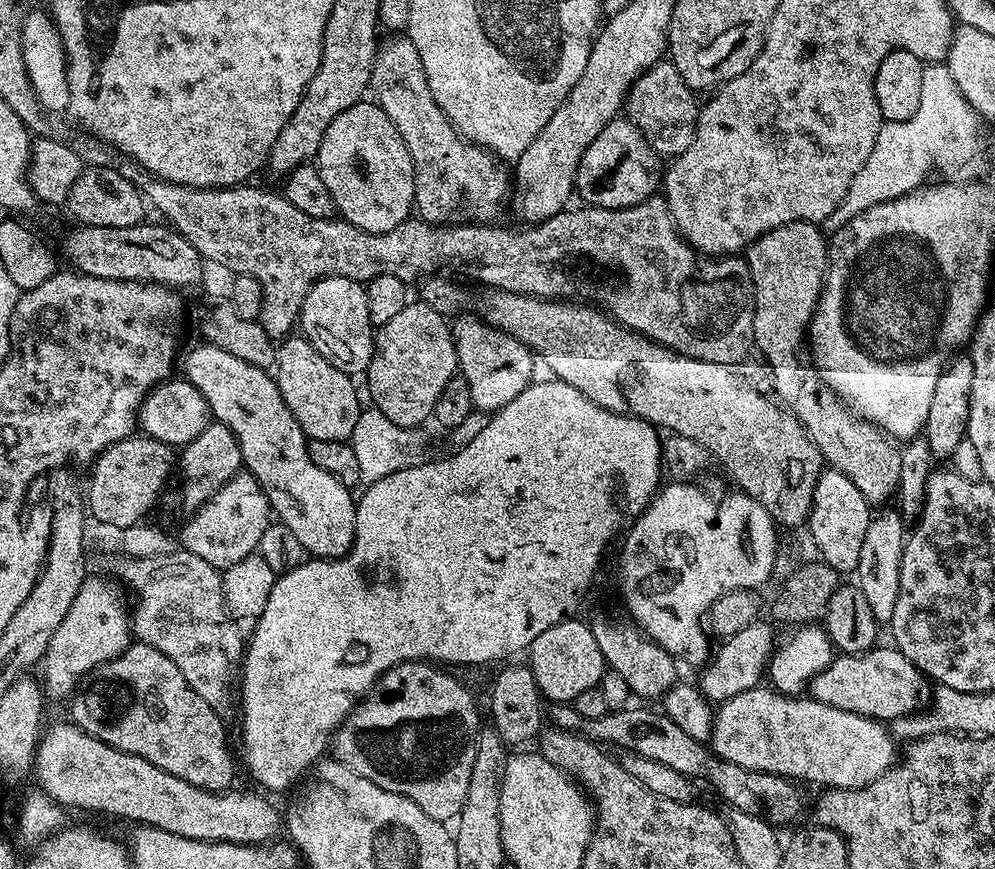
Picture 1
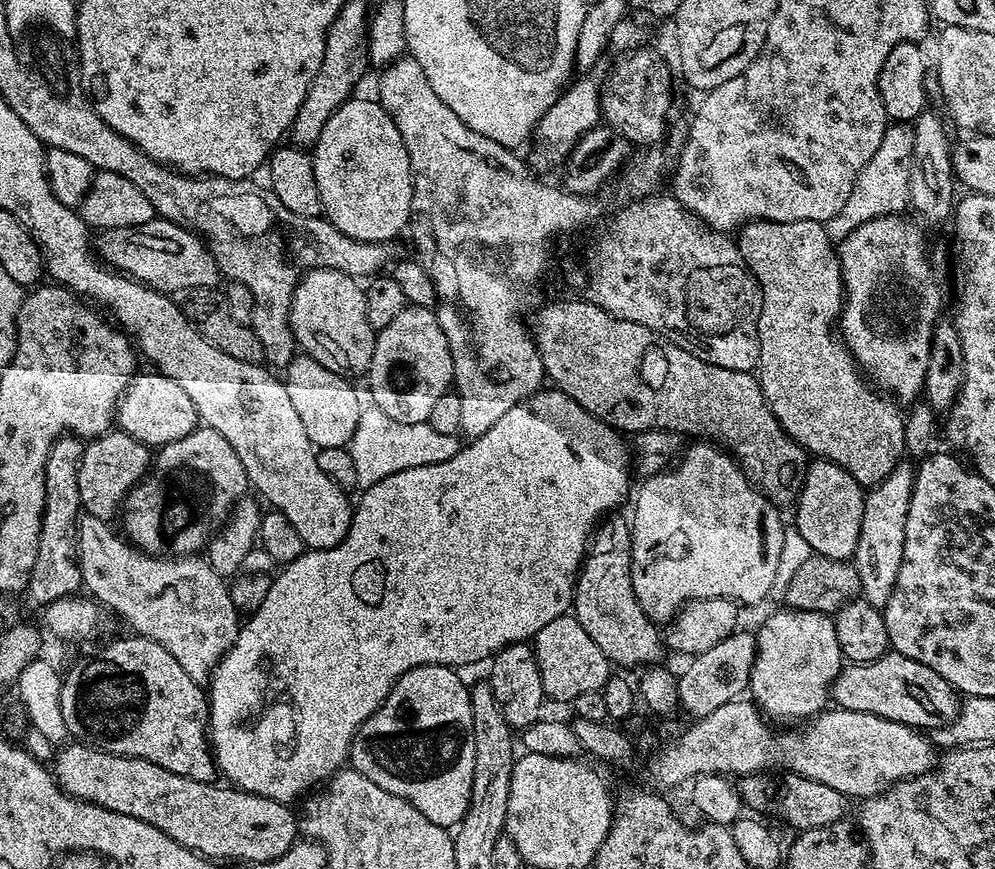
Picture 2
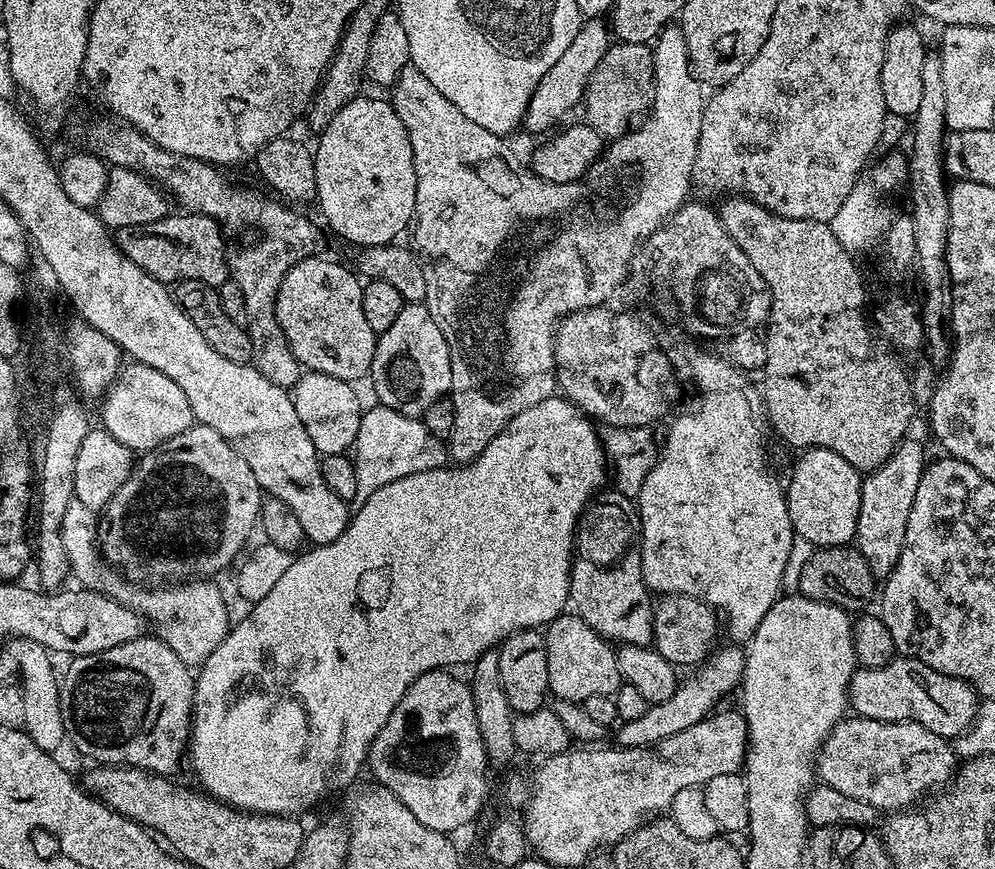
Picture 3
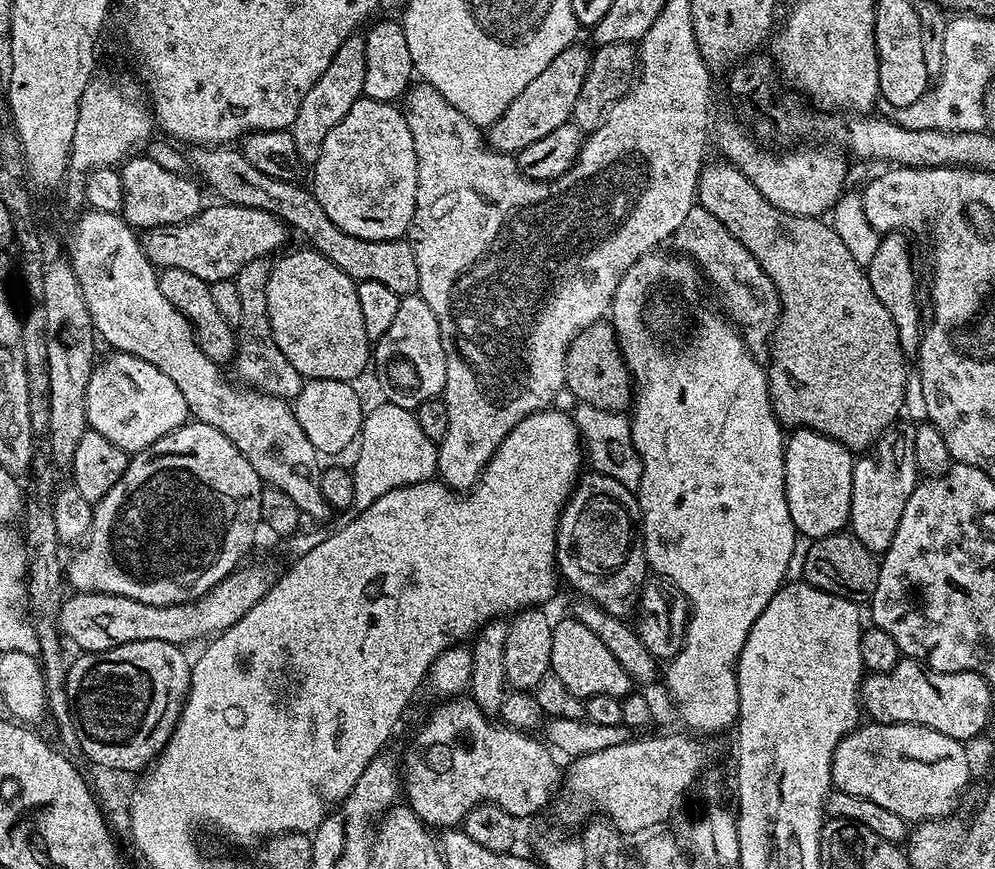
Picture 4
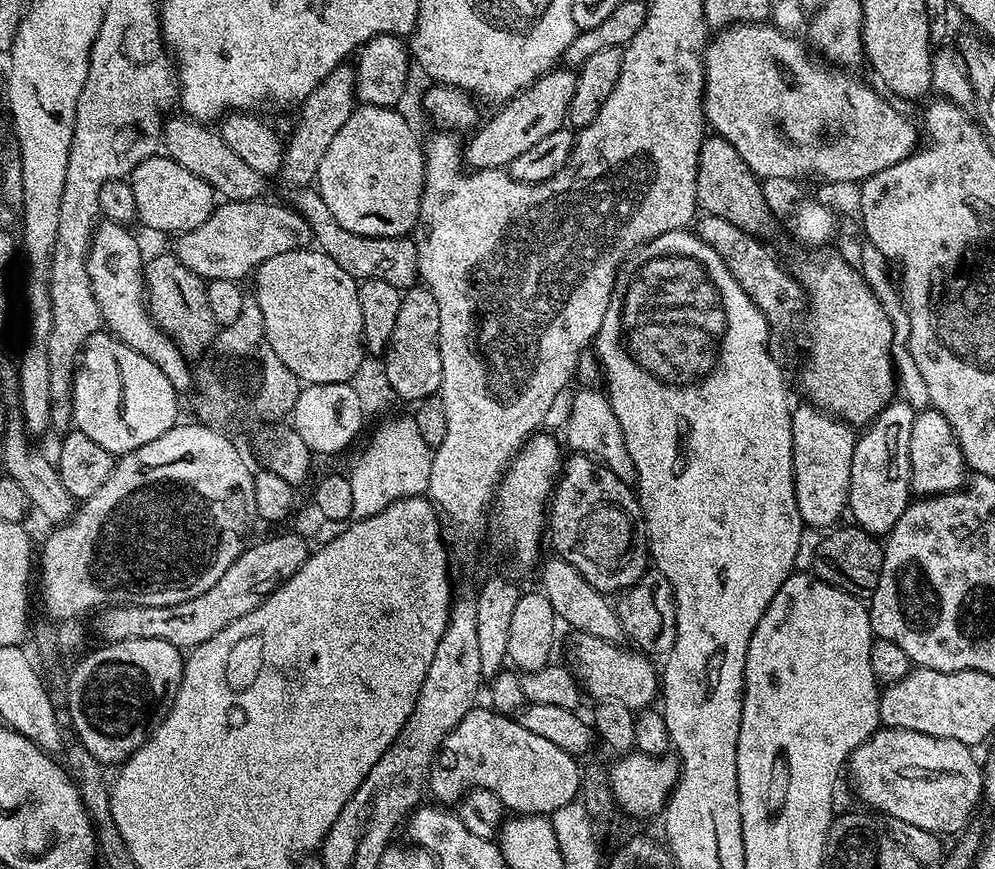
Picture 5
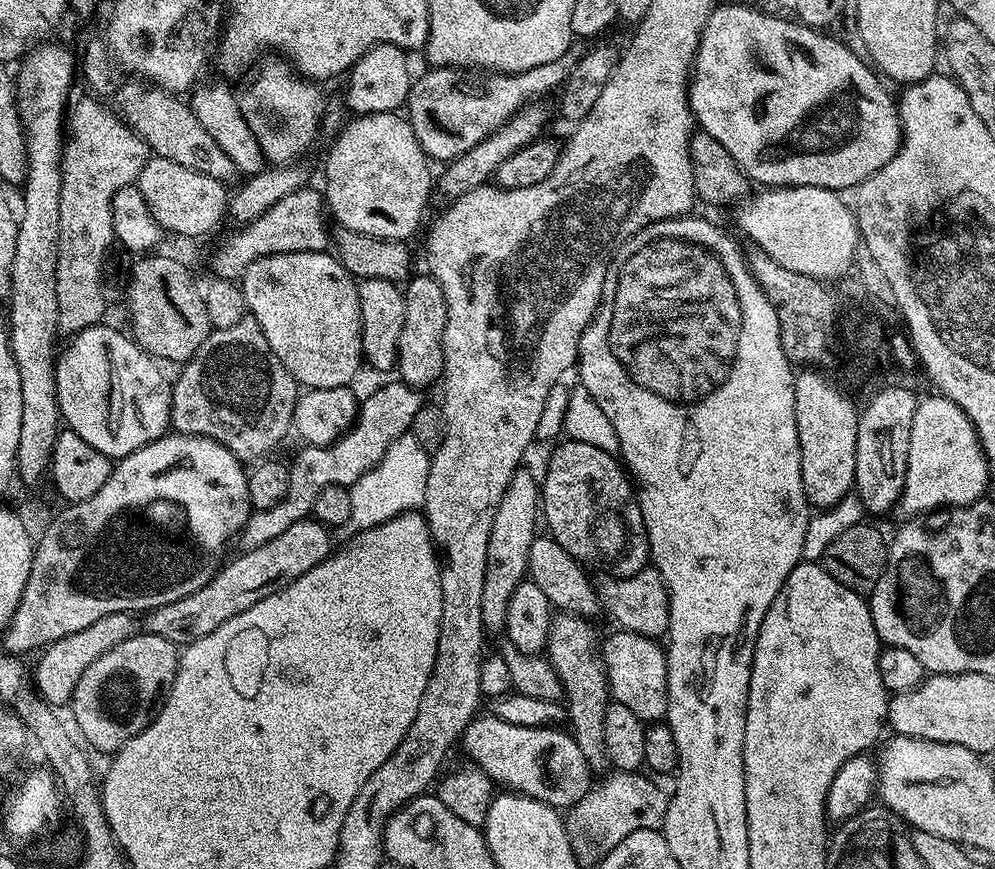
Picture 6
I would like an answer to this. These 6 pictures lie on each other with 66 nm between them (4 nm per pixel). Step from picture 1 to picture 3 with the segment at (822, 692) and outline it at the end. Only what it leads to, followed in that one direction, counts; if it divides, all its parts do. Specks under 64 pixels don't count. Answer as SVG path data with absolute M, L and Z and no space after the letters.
M900 656L886 666L857 667L848 683L848 703L858 716L881 722L918 722L934 734L955 738L975 722L978 694L964 680L942 674L911 656Z

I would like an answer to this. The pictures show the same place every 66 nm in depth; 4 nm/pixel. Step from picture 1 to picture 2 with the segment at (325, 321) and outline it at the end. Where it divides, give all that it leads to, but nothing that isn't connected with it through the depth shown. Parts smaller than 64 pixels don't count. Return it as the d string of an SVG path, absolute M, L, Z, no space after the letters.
M311 268L300 277L296 285L296 293L292 295L292 335L303 355L318 361L322 366L338 375L347 378L363 377L370 366L370 358L374 354L374 342L377 329L370 326L370 318L366 318L366 298L361 281L355 276L347 276L338 270L329 268Z

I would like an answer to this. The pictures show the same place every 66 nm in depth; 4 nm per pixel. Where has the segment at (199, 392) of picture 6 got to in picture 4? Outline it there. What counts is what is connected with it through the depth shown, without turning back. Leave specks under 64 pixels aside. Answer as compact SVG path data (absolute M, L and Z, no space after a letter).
M267 259L255 260L246 266L242 266L242 270L234 278L238 286L238 294L242 297L242 322L235 329L236 359L234 367L236 367L237 374L244 379L241 381L247 387L254 388L257 392L265 392L268 396L276 396L280 400L292 402L296 399L299 392L303 390L306 380L305 377L298 374L298 370L294 370L294 366L290 366L290 362L286 362L286 354L282 354L282 350L278 350L278 346L274 342L274 334L272 333L270 318L268 317L268 307L266 306L269 271L270 264Z

